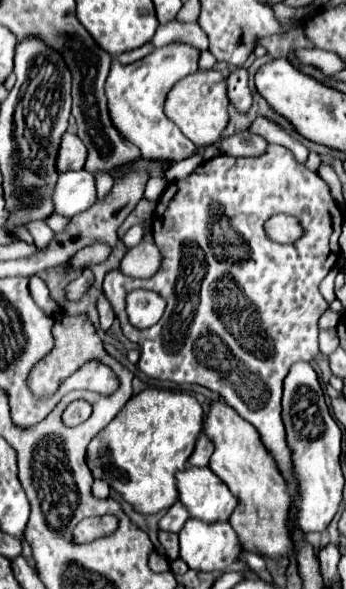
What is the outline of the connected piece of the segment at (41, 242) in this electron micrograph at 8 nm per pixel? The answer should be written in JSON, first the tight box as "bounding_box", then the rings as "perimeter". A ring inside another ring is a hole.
{"bounding_box":[25,221,55,247],"perimeter":[[[29,221],[25,223],[25,229],[31,233],[37,247],[45,247],[45,243],[49,243],[49,239],[53,239],[55,235],[43,221]]]}

